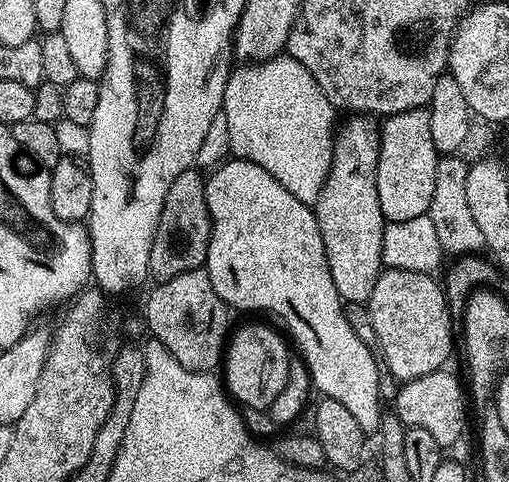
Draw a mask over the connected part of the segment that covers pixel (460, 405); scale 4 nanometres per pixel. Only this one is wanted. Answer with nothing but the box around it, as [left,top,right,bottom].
[393,368,469,448]

